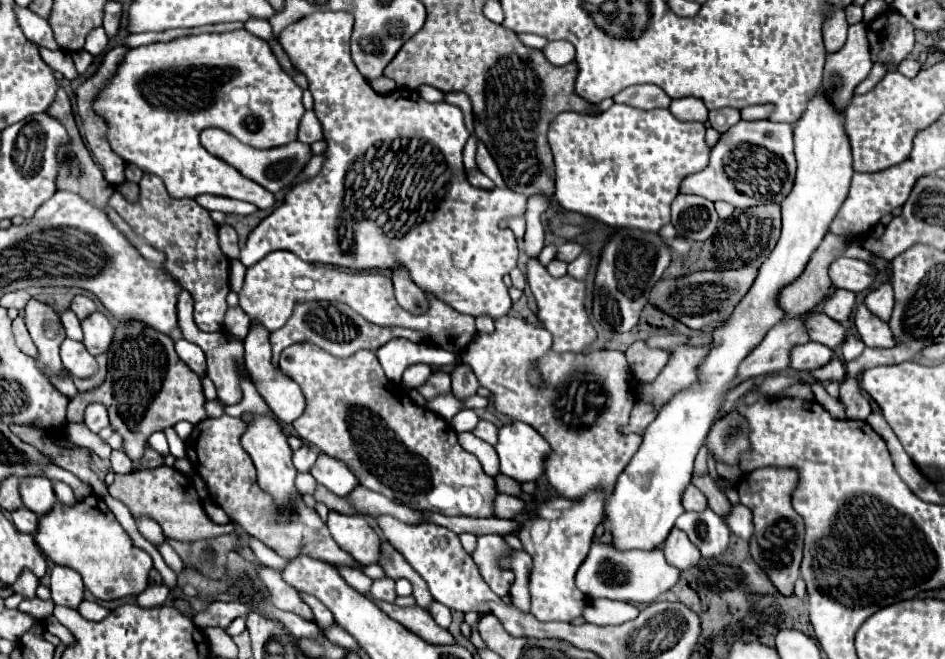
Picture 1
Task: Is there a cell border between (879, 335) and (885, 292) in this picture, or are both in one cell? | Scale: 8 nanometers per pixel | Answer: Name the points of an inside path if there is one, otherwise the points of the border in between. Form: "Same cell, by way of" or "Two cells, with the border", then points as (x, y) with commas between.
Two cells, with the border (863, 304), (865, 304), (872, 315), (881, 319), (884, 323), (888, 323)

